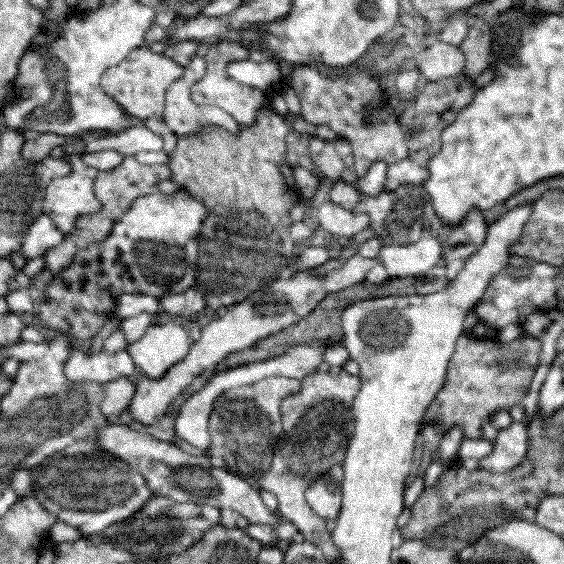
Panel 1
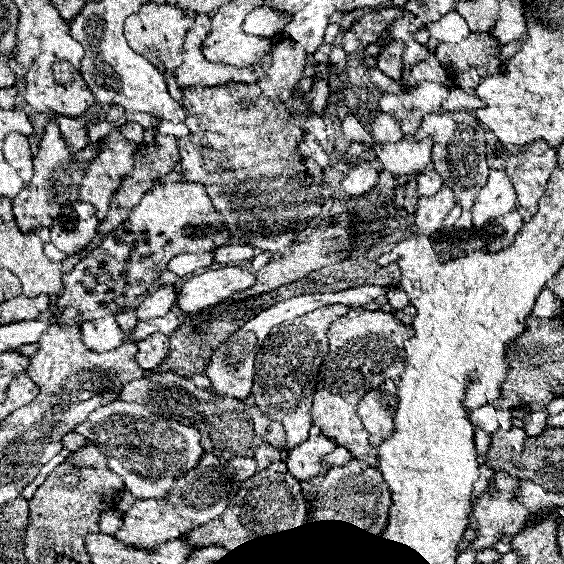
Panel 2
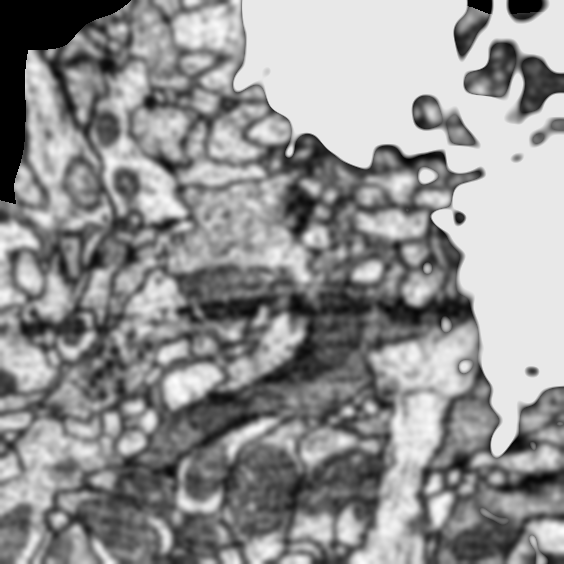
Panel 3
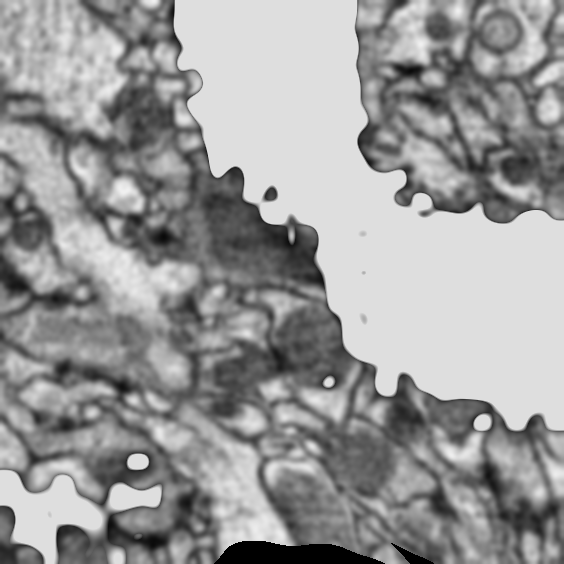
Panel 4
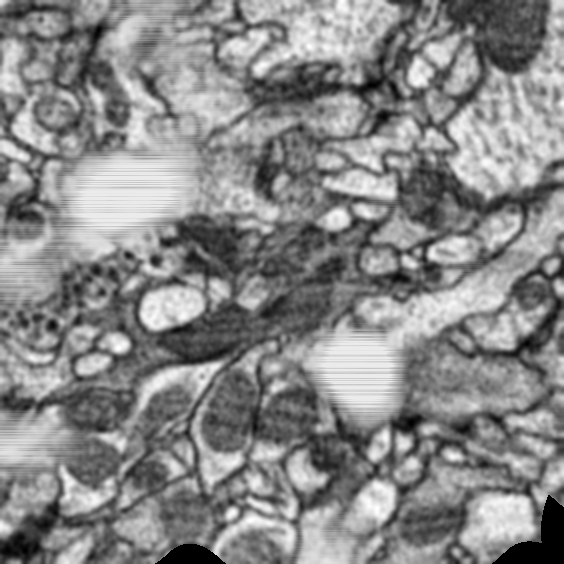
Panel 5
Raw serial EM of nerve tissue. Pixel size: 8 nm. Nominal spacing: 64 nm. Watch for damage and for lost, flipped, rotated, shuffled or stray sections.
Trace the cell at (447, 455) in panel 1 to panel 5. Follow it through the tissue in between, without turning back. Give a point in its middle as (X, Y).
(405, 473)

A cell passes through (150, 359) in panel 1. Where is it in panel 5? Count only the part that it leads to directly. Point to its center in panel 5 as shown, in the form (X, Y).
(173, 306)

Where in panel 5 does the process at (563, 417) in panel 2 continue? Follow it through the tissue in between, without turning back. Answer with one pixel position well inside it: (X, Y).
(450, 454)

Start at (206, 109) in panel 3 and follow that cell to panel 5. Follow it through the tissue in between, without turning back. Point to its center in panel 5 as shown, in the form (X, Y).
(222, 8)

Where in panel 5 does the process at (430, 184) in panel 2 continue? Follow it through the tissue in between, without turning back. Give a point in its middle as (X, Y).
(369, 211)

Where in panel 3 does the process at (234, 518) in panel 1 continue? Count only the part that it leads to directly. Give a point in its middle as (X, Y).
(230, 558)

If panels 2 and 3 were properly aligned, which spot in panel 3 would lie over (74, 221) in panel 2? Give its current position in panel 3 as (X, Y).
(80, 330)

